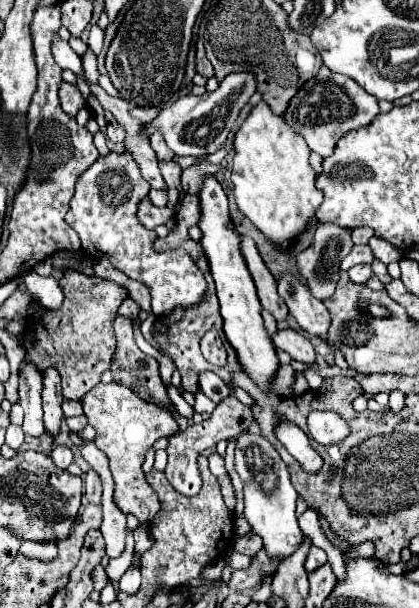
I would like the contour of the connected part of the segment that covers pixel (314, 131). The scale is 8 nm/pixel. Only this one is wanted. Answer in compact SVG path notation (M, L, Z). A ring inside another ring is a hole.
M322 65L320 71L296 91L282 117L298 135L304 137L314 153L328 157L344 133L368 125L378 113L380 109L376 97L366 93L356 81L352 81L352 77L332 73L326 65Z

